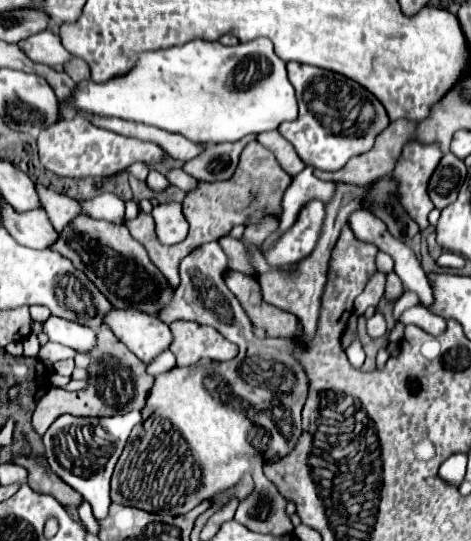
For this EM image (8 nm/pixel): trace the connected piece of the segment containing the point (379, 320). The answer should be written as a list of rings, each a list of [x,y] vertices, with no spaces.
[[[380,313],[372,315],[372,317],[368,319],[368,335],[370,335],[370,337],[380,337],[380,335],[384,335],[384,333],[386,333],[386,321],[384,321],[384,317],[382,317]]]

